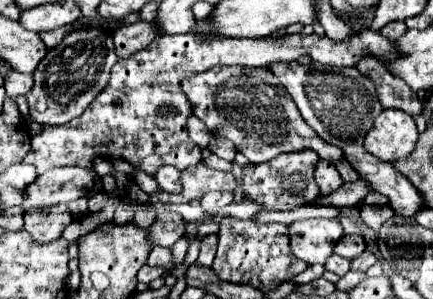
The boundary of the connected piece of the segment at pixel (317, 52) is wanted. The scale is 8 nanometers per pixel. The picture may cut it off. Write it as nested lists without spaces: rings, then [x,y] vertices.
[[[363,30],[345,42],[331,42],[319,34],[285,34],[279,38],[213,38],[201,42],[193,34],[167,34],[155,38],[145,50],[131,58],[121,58],[111,70],[109,86],[87,106],[87,110],[67,126],[45,126],[45,130],[31,140],[31,150],[23,162],[33,164],[37,174],[59,166],[89,166],[95,158],[127,160],[147,176],[155,176],[161,166],[175,166],[185,170],[199,164],[201,148],[189,138],[187,118],[193,116],[193,104],[181,90],[181,78],[195,72],[205,72],[213,66],[251,66],[269,68],[275,62],[291,62],[301,56],[311,56],[313,62],[325,66],[357,66],[361,58],[373,56],[389,64],[403,56],[397,44],[381,34]]]

